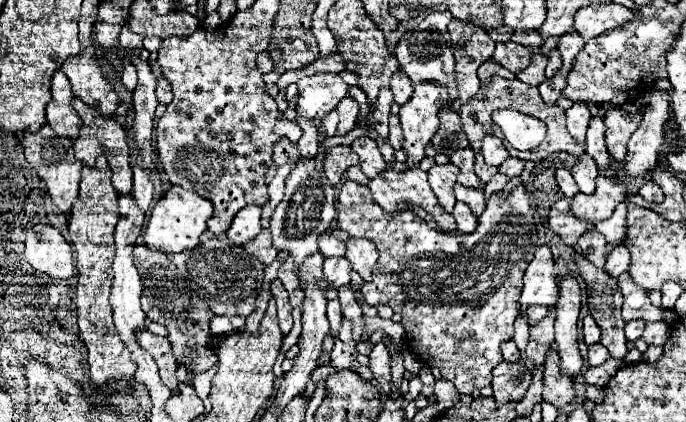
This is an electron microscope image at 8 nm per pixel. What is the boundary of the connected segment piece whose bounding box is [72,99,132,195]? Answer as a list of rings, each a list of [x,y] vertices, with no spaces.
[[[72,99],[72,107],[76,109],[76,113],[82,117],[82,127],[80,127],[80,135],[74,141],[74,155],[78,161],[82,161],[84,165],[94,165],[94,161],[104,155],[108,159],[108,165],[112,169],[112,185],[120,195],[128,195],[132,191],[132,167],[128,163],[128,155],[130,155],[130,147],[126,143],[126,131],[112,119],[112,117],[104,117],[100,115],[100,111],[84,105],[80,99]]]

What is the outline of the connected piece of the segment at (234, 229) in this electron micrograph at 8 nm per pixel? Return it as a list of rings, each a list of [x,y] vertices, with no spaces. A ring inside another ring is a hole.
[[[250,205],[236,213],[230,231],[226,233],[234,245],[244,245],[248,239],[260,233],[260,207]]]

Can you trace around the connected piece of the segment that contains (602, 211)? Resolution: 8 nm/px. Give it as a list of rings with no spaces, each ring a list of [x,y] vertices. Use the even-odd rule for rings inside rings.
[[[598,175],[596,179],[596,191],[592,195],[578,193],[572,197],[570,213],[576,219],[596,223],[602,219],[608,219],[614,211],[614,207],[626,199],[626,185],[620,181],[612,181],[604,175]]]

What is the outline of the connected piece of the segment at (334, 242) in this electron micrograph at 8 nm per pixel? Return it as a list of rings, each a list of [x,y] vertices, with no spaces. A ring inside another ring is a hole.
[[[326,233],[320,237],[320,253],[324,257],[344,257],[346,253],[346,243],[340,241],[338,237],[334,237],[332,233]]]

